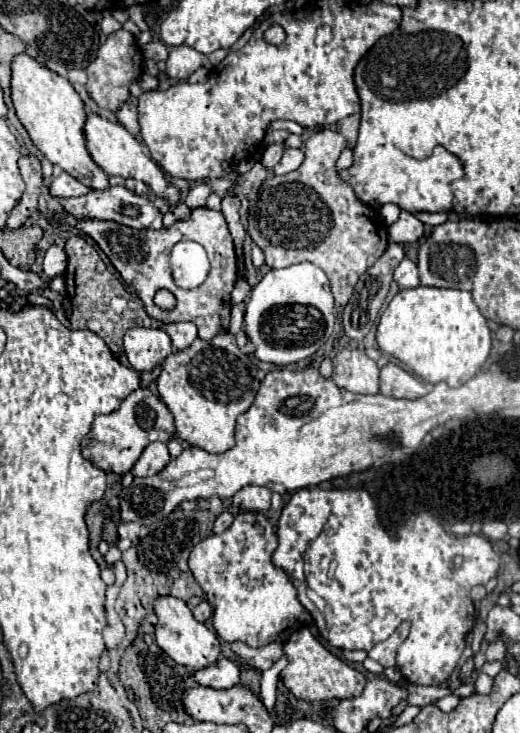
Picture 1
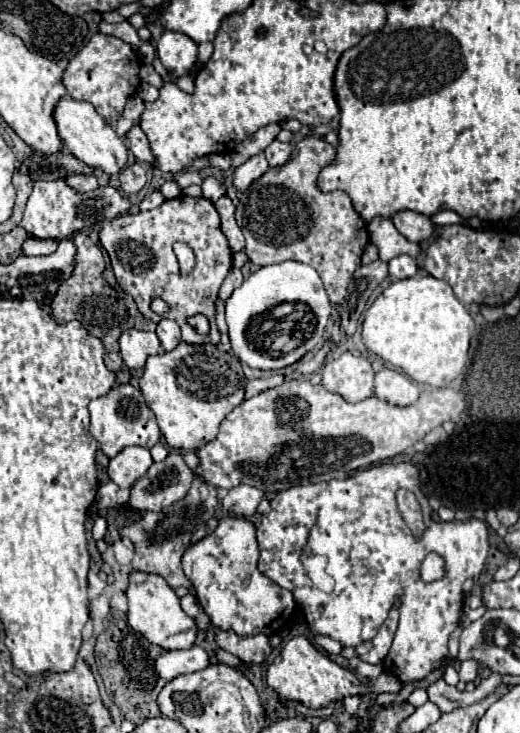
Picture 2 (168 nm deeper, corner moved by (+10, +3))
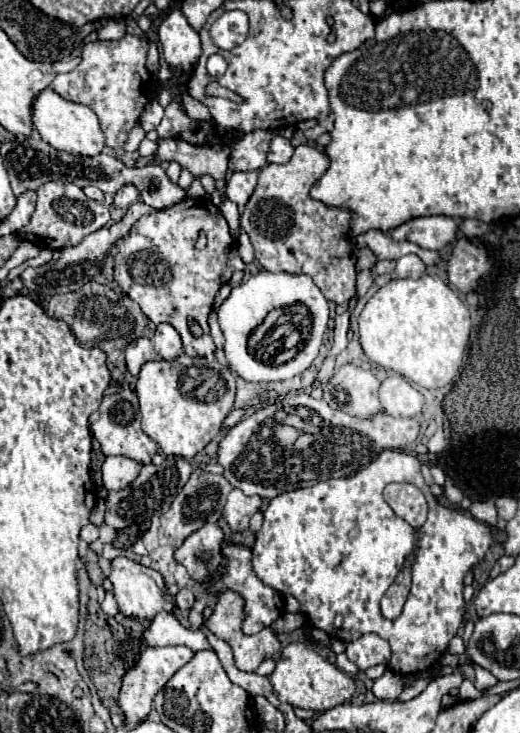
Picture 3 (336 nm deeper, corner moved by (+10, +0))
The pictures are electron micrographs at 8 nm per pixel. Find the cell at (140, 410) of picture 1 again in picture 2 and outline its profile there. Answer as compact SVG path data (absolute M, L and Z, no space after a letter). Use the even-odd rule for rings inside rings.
M130 384L114 386L108 394L92 400L88 404L88 410L90 410L90 434L100 442L102 452L108 458L118 454L126 446L152 448L156 442L160 442L160 428L154 420L152 410L146 406L140 390Z

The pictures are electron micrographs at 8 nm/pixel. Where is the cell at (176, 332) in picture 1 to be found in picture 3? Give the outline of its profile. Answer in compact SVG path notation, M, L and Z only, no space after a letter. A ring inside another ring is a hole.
M160 323L154 335L154 347L166 361L178 357L182 353L182 341L178 331L170 323Z

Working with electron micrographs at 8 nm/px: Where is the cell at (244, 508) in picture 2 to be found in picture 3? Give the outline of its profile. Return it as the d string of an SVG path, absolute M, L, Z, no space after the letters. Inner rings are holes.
M232 489L232 493L228 495L228 501L226 501L226 507L224 507L224 517L234 531L244 531L244 529L248 529L252 513L258 511L260 505L262 505L260 497L256 497L256 495L248 497L240 489Z

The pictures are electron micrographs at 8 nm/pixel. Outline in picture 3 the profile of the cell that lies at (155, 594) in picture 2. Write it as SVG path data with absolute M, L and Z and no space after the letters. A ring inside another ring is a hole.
M126 557L114 559L110 563L110 581L114 585L114 595L116 595L120 613L124 617L138 617L138 619L150 621L150 617L154 617L154 613L160 613L162 609L166 609L168 613L172 613L176 609L174 597L168 591L164 591L164 587L158 585L158 583L164 583L162 575L136 561L130 561Z

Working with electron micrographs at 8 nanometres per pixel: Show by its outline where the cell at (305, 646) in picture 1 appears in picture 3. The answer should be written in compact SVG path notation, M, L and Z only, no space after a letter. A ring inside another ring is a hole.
M290 643L282 649L276 661L276 669L270 675L270 681L280 701L290 703L292 707L312 709L316 713L342 705L350 701L350 697L356 693L356 685L346 673L342 673L336 665L328 663L324 657L320 657L314 649L306 647L304 643Z

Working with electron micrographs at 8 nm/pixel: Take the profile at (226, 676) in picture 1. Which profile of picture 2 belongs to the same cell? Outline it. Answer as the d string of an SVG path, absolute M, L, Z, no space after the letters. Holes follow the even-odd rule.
M192 646L188 650L164 650L154 662L158 676L164 680L172 680L178 674L190 674L194 670L202 670L202 666L208 664L210 658L206 650L202 650L200 646Z

